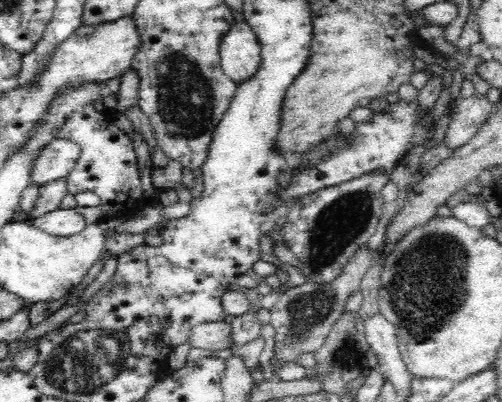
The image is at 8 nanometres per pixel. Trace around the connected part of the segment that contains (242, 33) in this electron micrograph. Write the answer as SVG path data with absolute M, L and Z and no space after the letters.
M237 21L220 40L220 58L223 72L239 84L247 80L262 61L262 45L252 26Z

